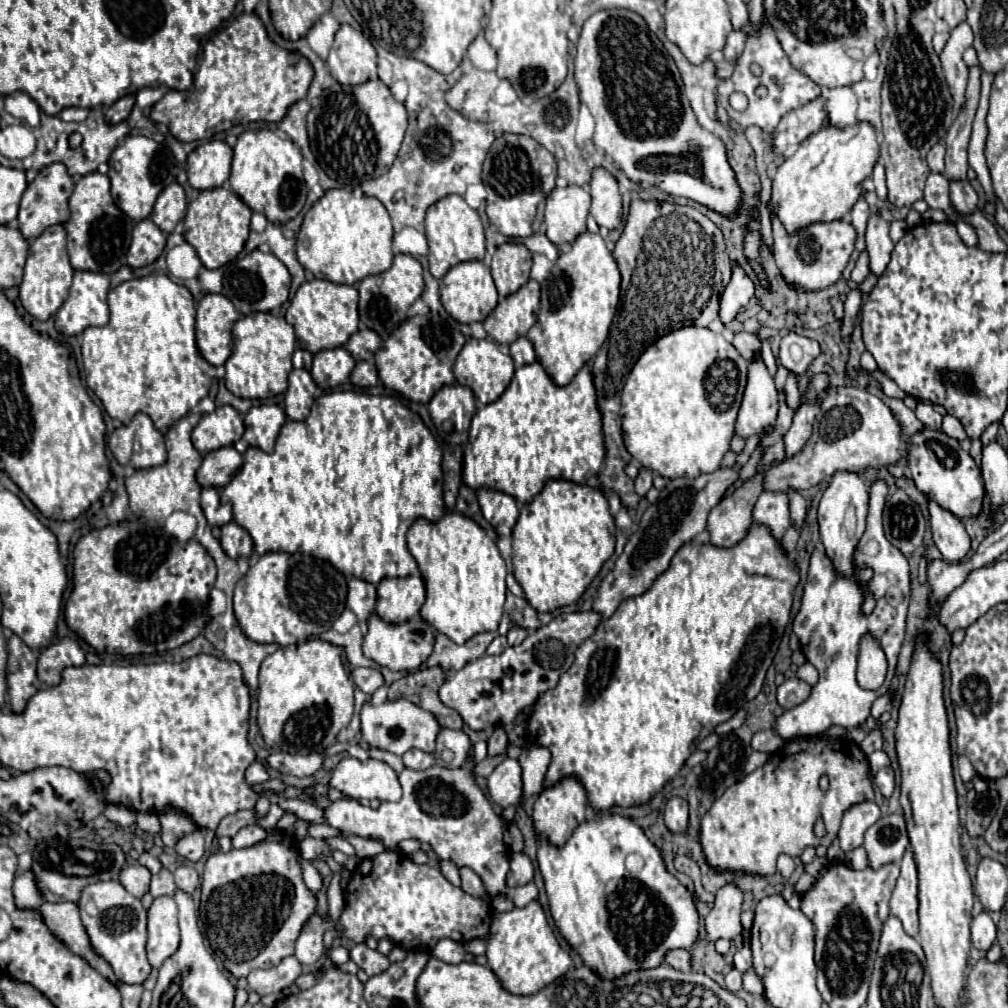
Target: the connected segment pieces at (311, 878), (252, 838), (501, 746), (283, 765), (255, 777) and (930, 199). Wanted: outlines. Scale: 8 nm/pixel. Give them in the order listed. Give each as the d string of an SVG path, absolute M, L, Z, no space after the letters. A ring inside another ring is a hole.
M299 855L299 863L301 863L301 869L303 869L303 881L305 881L305 885L311 891L319 891L319 887L321 887L321 875L317 873L317 869L313 865L309 865L309 861L301 859L301 855Z
M247 825L233 837L233 847L235 849L253 847L253 845L265 841L265 837L267 837L267 831L261 825Z
M497 727L497 729L493 731L493 735L489 737L487 745L489 745L489 757L503 755L505 749L507 749L507 733L505 733L501 727Z
M271 753L267 757L267 767L285 773L285 775L295 775L295 777L305 777L313 775L321 767L323 759L319 753L311 755L289 755L289 753Z
M253 763L253 765L249 765L249 769L245 771L245 781L251 785L251 783L263 783L263 781L267 781L269 779L269 775L267 775L267 769L265 769L265 765L261 765L261 763Z
M930 173L925 183L925 201L931 209L941 209L949 221L957 223L959 217L951 209L949 201L949 181L942 174Z

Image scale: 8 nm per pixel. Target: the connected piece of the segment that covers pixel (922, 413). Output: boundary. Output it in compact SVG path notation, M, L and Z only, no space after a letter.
M917 403L915 415L917 415L917 419L925 427L931 427L931 429L939 429L941 427L941 415L931 405L927 405L927 403Z

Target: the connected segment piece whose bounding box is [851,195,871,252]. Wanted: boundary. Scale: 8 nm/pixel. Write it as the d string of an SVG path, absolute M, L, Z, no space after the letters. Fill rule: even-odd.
M861 195L859 199L857 199L857 203L853 205L853 209L851 209L851 223L853 223L853 227L857 229L857 240L855 244L855 248L862 252L866 249L865 243L865 225L867 225L867 219L869 219L869 207L867 207L867 201L865 201L865 197Z

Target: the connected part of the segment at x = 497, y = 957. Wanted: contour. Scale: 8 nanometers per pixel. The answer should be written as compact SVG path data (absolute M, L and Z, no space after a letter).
M531 901L521 909L513 907L511 911L495 913L489 933L485 935L485 945L487 965L497 975L501 985L513 995L533 995L541 991L545 985L565 975L571 965L571 957L557 943L539 901Z

